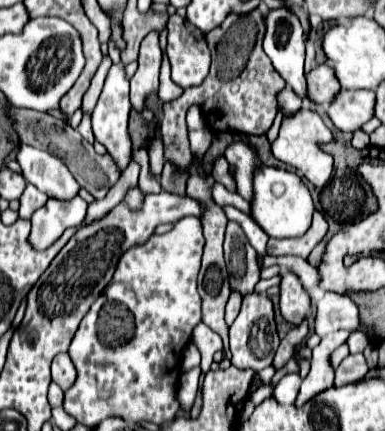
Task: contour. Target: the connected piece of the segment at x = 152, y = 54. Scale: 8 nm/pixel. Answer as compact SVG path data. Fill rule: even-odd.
M150 31L140 45L138 71L130 79L130 101L136 109L142 109L144 97L158 89L160 63L162 63L162 51L158 47L158 31Z

